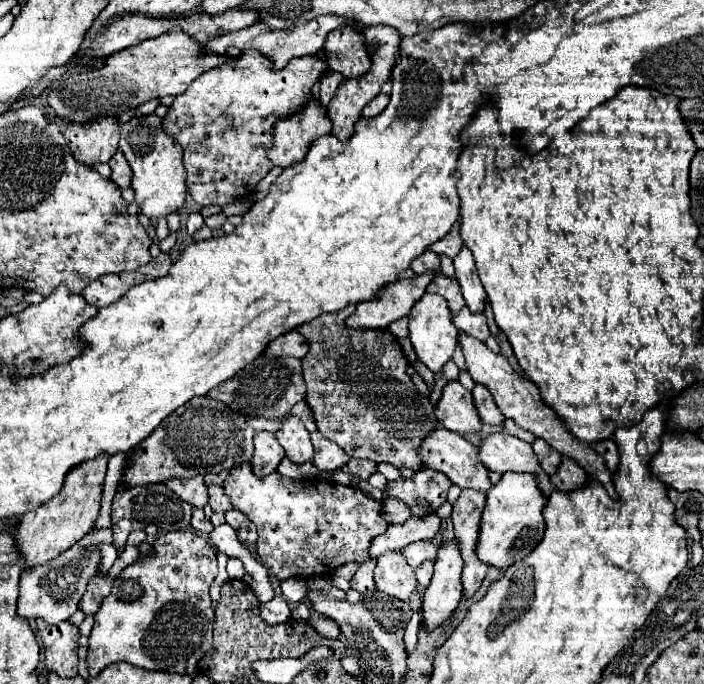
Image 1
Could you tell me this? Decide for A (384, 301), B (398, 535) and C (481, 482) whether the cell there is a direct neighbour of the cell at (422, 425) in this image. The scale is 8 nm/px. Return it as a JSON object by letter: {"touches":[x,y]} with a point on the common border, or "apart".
{"A":{"touches":[360,328]},"B":"apart","C":{"touches":[421,444]}}

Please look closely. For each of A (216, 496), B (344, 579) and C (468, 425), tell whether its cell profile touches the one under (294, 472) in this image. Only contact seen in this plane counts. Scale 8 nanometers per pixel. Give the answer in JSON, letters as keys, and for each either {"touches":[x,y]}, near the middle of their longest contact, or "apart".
{"A":"apart","B":"apart","C":"apart"}

